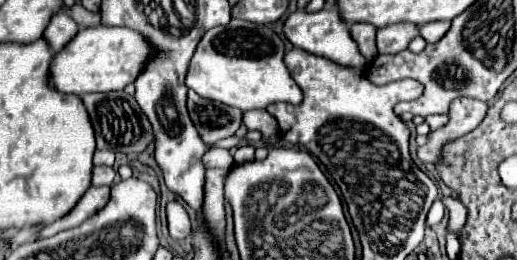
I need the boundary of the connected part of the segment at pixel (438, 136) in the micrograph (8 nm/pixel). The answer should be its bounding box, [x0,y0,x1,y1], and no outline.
[418,98,488,162]

